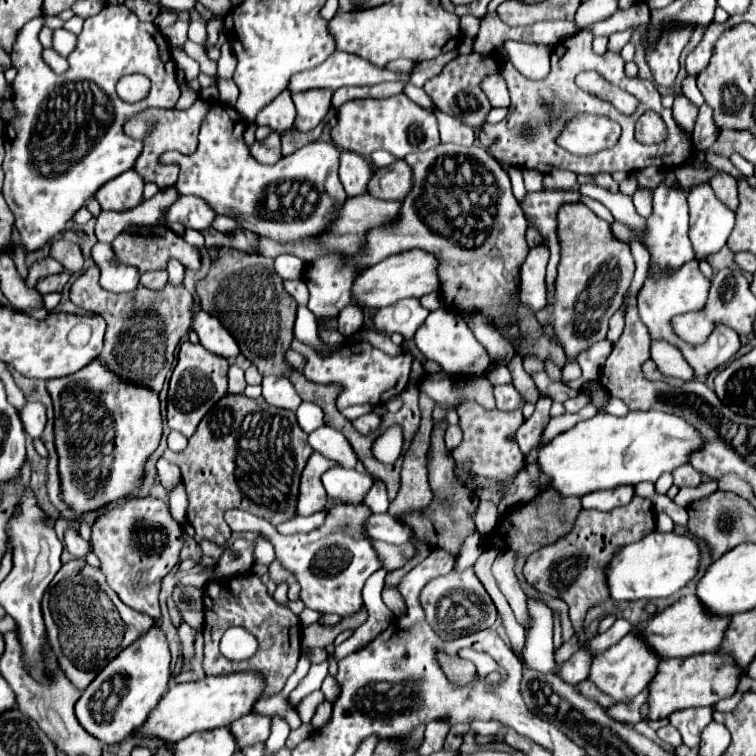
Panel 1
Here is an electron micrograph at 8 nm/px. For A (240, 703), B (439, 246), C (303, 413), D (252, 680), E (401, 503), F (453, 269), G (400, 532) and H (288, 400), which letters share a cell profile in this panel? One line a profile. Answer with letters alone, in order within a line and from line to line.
A D
B F
C
E
G
H

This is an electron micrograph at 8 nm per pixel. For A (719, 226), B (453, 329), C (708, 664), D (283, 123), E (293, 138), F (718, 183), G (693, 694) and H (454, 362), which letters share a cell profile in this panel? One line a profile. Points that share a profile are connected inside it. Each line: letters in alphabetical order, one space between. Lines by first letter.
A
B H
C G
D
E
F

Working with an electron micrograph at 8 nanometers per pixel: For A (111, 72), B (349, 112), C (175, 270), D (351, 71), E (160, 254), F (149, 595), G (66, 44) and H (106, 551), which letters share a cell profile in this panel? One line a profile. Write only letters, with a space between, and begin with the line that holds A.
A
B
C
D
E
F H
G

